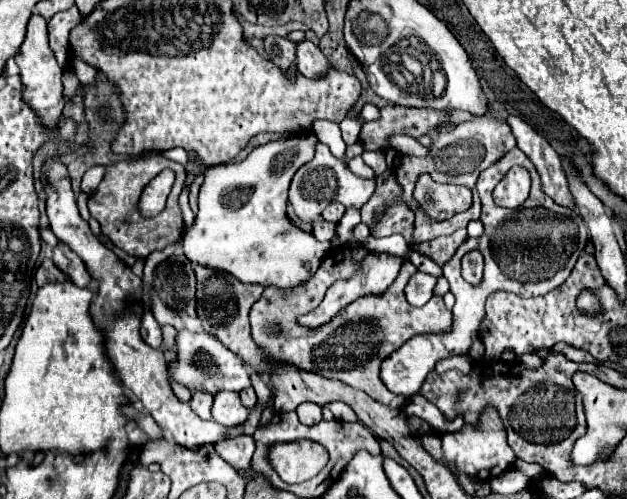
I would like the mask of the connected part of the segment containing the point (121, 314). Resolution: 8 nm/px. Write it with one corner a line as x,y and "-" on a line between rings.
45,159
43,161
43,171
41,171
41,183
47,193
47,217
51,223
53,233
57,235
59,241
65,241
87,265
91,277
99,279
99,295
93,301
91,315
93,321
101,327
105,333
105,347
109,361
115,365
119,379
123,381
127,391
133,391
133,395
141,401
145,409
149,409
151,417
157,421
159,427
167,427
175,441
189,449
197,449
203,443
217,443
227,435
227,427
215,423
215,421
203,421
199,419
189,405
181,403
171,385
169,385
169,375
167,375
167,359
161,349
149,347
141,337
139,337
139,323
141,323
141,309
135,307
133,311
127,309
125,297
129,295
139,295
141,293
141,279
117,259
117,255
107,249
99,239
91,233
87,221
81,219
75,203
75,193
71,191
71,177
67,167
57,161
57,159

